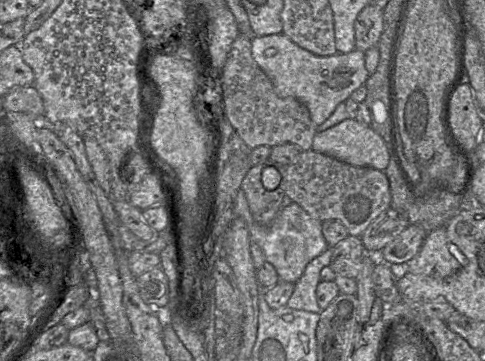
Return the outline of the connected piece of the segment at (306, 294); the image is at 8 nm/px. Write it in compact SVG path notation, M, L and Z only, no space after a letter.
M332 248L310 262L301 278L295 284L293 293L287 306L296 310L305 310L320 313L321 310L316 298L316 288L320 282L320 272L328 267L332 258Z

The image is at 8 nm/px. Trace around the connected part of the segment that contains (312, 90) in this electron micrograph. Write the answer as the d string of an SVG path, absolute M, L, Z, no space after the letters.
M273 34L252 39L252 57L270 79L280 97L291 97L307 107L311 120L321 125L337 105L364 85L369 77L365 67L365 53L361 50L332 56L317 56L291 41L284 34Z

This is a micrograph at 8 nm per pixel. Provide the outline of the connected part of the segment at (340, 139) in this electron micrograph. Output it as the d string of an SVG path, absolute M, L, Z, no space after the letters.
M346 119L323 132L316 133L312 150L355 167L379 171L385 171L392 156L389 144L386 144L371 127L364 126L355 119Z

